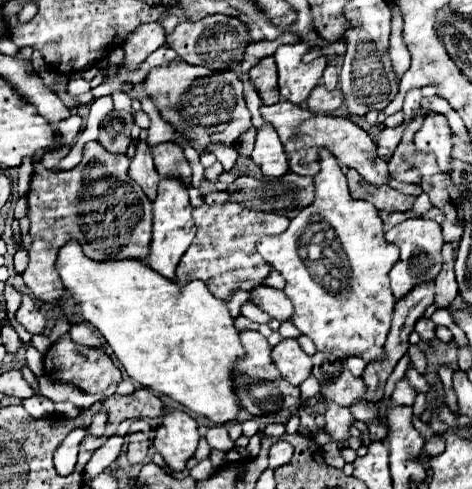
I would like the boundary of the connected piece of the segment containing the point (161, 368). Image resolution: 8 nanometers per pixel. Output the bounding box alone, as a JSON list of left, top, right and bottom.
[55,240,243,424]

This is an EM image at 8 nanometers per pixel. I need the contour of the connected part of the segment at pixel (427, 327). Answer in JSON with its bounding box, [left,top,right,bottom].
[415,318,435,340]

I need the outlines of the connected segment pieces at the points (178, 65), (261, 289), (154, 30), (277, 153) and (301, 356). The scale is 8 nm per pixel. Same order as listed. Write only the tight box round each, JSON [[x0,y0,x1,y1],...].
[[141,60,251,146],[249,284,293,320],[121,22,165,68],[251,124,289,178],[271,338,313,386]]

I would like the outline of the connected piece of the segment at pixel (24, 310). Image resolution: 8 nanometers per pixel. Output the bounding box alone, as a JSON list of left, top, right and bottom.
[15,298,46,334]

